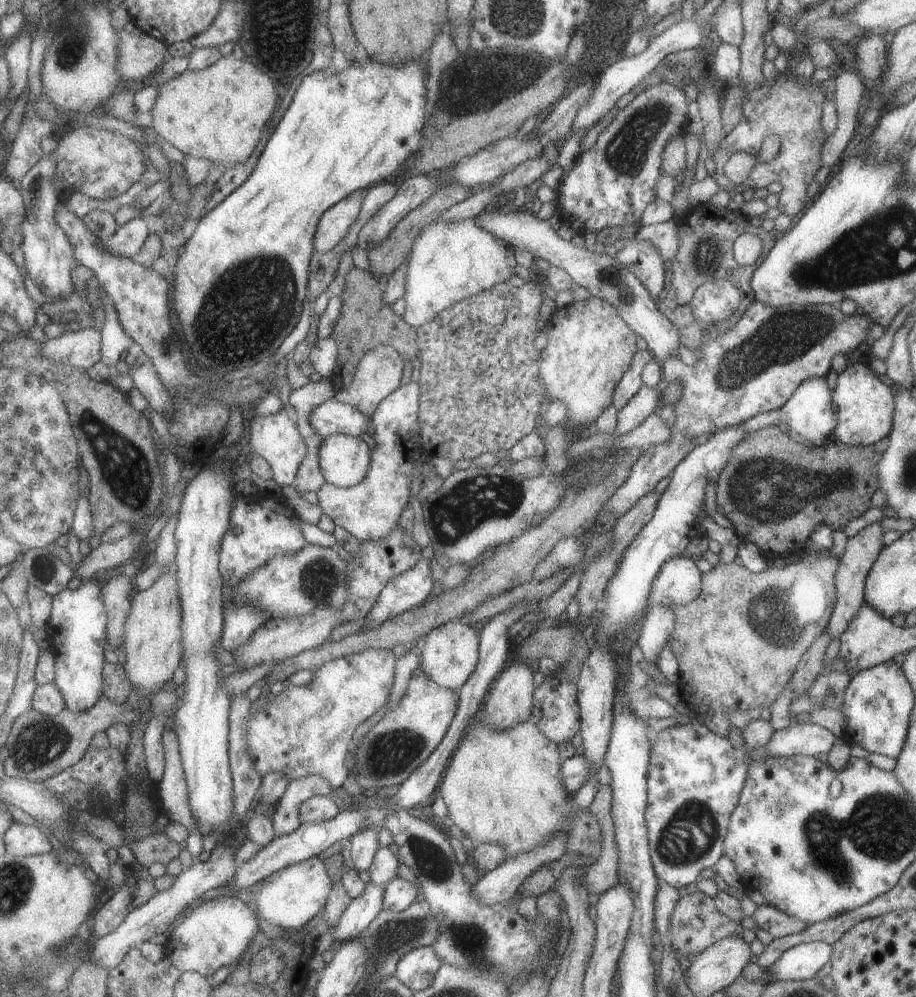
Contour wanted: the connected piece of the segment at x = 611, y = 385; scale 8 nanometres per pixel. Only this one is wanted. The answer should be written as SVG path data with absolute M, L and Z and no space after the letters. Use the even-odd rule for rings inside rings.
M591 297L557 310L550 320L549 328L548 346L544 348L543 357L539 362L541 375L554 400L559 399L568 406L567 424L570 430L574 430L576 436L576 430L580 425L589 425L590 422L596 421L598 416L613 403L615 388L623 373L629 370L632 357L638 350L636 345L638 334L608 301L600 297Z

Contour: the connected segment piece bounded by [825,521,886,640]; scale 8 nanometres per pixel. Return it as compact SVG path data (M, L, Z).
M880 521L868 524L860 530L858 534L850 537L845 552L839 558L839 565L835 574L835 585L837 588L837 598L833 613L826 624L827 633L832 639L839 639L842 633L849 627L851 620L861 609L863 605L865 582L870 569L877 556L883 549L882 535L886 532L883 524Z

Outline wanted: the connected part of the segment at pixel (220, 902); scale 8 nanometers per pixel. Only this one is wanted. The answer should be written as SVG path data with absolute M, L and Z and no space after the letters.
M234 896L215 897L199 904L199 907L190 907L179 916L175 923L175 927L171 932L170 944L167 943L167 956L170 957L174 964L183 972L188 971L199 972L201 975L211 978L224 966L235 968L238 960L244 956L244 952L248 950L248 946L252 944L252 940L256 938L260 930L260 920L256 916L256 912L248 906L244 898Z

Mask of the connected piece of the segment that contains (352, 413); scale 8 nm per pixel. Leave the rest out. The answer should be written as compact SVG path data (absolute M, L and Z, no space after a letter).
M337 397L328 399L311 414L312 424L327 439L332 435L362 436L368 432L366 413Z

